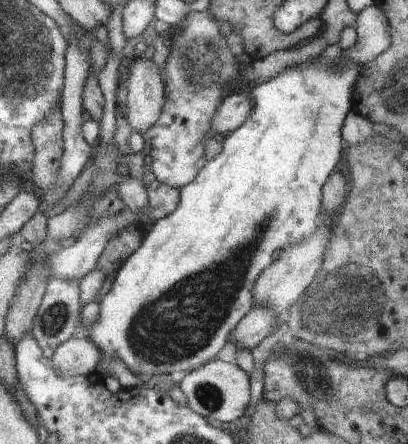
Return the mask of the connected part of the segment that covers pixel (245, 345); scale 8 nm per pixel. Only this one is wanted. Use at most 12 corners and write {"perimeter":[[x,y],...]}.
{"perimeter":[[253,305],[231,330],[228,342],[251,352],[277,318]]}

